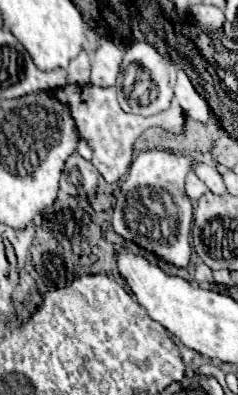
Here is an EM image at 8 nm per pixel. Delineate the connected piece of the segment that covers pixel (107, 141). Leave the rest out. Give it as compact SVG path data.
M74 84L74 86L58 88L54 94L58 96L58 100L62 100L64 104L70 106L70 112L72 112L72 118L76 120L80 138L88 140L88 144L94 150L92 164L104 176L106 182L116 182L120 176L124 176L124 172L128 170L130 160L132 160L132 144L136 140L136 134L142 134L148 126L162 126L168 132L182 132L184 112L176 102L166 112L152 116L152 118L144 118L144 116L136 116L136 114L126 114L120 108L120 104L116 100L116 88L76 86Z

